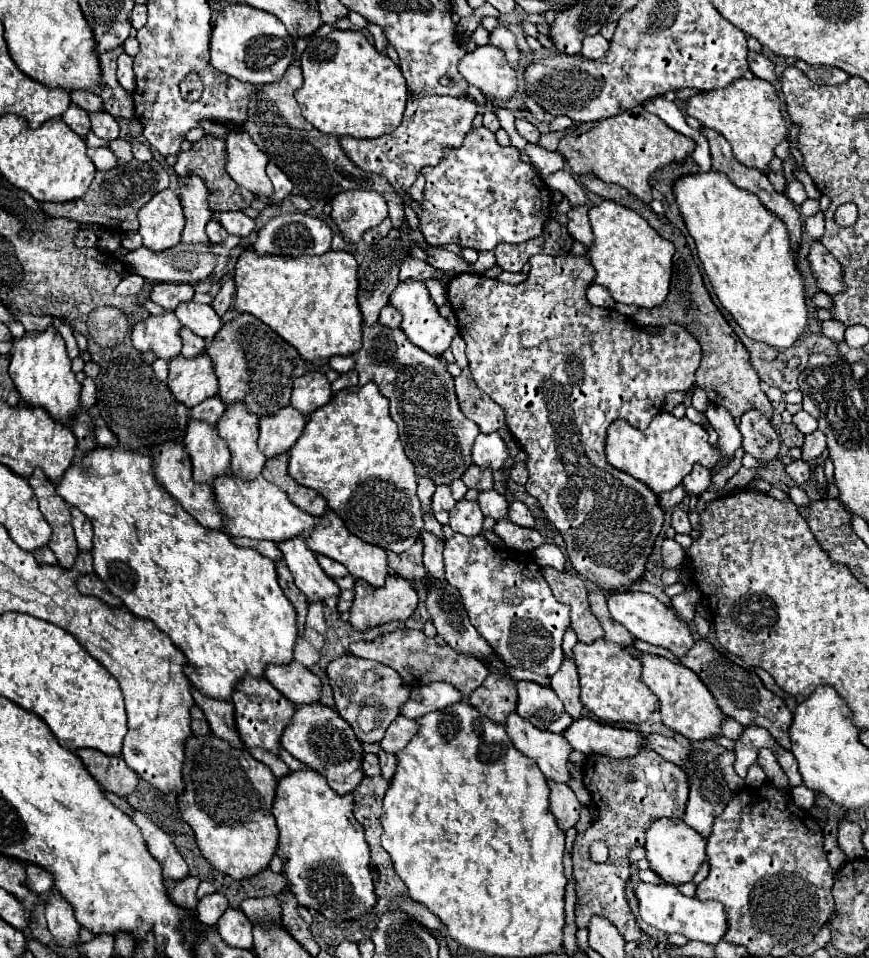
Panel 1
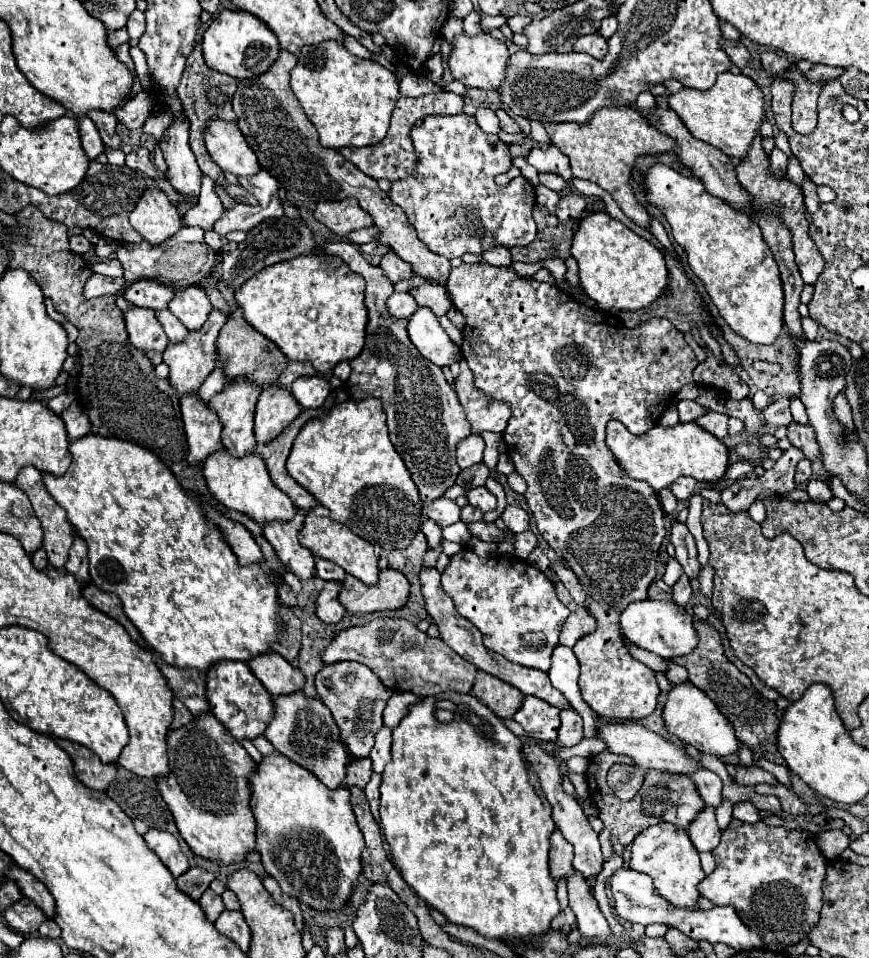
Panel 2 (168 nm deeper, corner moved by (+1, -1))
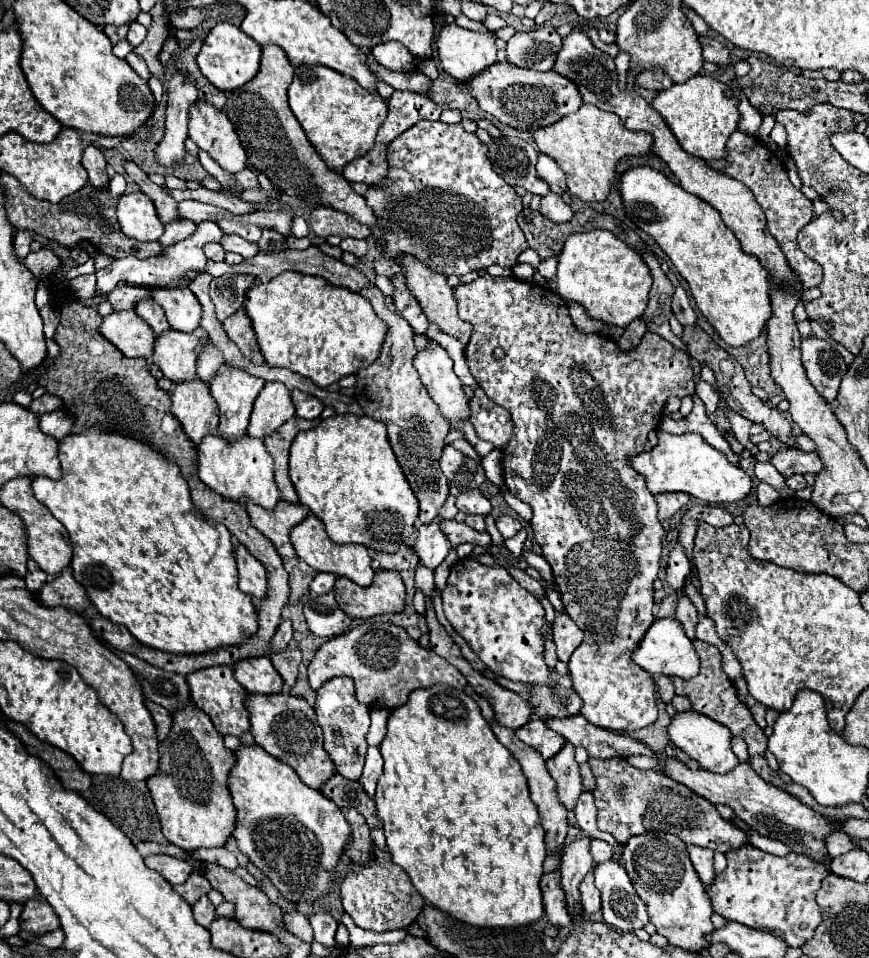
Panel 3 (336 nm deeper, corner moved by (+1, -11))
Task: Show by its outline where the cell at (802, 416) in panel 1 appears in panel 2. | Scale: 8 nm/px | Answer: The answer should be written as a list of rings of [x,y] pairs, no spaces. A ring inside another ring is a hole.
[[[791,423],[787,427],[787,439],[791,441],[793,447],[797,447],[799,451],[803,451],[805,459],[815,461],[819,457],[819,445],[817,445],[817,437],[813,433],[813,429],[809,425],[799,425],[799,423]]]

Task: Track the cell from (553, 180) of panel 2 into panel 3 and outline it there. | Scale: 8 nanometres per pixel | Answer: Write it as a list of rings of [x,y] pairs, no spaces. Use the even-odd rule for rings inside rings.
[[[501,137],[493,139],[489,145],[489,159],[495,167],[495,171],[513,187],[523,185],[527,191],[535,195],[547,195],[551,193],[551,187],[547,181],[543,181],[537,171],[537,149],[531,147],[527,141],[517,137]],[[515,155],[523,155],[527,159],[515,159]]]

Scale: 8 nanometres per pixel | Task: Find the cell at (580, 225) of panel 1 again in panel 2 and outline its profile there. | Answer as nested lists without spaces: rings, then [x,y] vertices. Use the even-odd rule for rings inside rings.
[[[575,193],[561,195],[555,215],[557,215],[559,221],[567,223],[567,221],[571,221],[571,217],[581,217],[585,207],[587,207],[587,201],[581,195],[575,195]]]

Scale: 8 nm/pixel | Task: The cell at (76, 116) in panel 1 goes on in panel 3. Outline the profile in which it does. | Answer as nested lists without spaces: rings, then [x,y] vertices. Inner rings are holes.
[[[89,145],[83,151],[83,167],[89,173],[89,183],[93,183],[95,187],[105,187],[109,183],[105,165],[107,165],[107,161],[105,161],[103,153],[95,145]]]

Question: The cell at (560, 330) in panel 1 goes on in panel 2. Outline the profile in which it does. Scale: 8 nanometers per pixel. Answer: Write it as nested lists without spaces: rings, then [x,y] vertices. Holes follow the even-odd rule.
[[[463,263],[455,269],[451,269],[449,281],[447,281],[447,291],[449,297],[453,301],[453,305],[465,315],[467,325],[463,329],[463,345],[461,345],[461,353],[465,357],[465,361],[469,363],[469,369],[473,371],[475,377],[475,385],[477,389],[481,389],[483,393],[487,393],[489,397],[497,399],[497,401],[507,401],[513,409],[513,415],[507,423],[507,429],[503,431],[503,441],[507,445],[507,455],[515,465],[515,471],[525,479],[527,483],[527,491],[525,491],[525,501],[529,505],[529,509],[533,511],[535,523],[539,533],[543,535],[543,539],[549,543],[551,549],[555,549],[555,553],[563,557],[563,561],[569,565],[569,569],[575,573],[575,577],[579,579],[583,591],[585,591],[585,609],[597,619],[597,629],[585,637],[581,637],[577,641],[577,645],[573,647],[573,653],[581,665],[581,675],[579,675],[579,689],[581,695],[585,699],[585,703],[603,719],[619,719],[619,721],[637,721],[643,719],[647,715],[651,715],[657,707],[657,697],[659,697],[659,685],[655,681],[655,673],[645,667],[643,663],[639,663],[637,659],[631,657],[623,635],[621,635],[621,627],[619,627],[619,615],[621,611],[633,603],[633,601],[643,601],[647,599],[647,589],[653,583],[655,575],[657,575],[657,553],[661,547],[661,541],[665,537],[665,521],[663,521],[663,511],[661,511],[661,503],[657,493],[643,481],[631,479],[621,465],[617,463],[615,455],[609,451],[609,447],[605,445],[605,425],[611,419],[617,419],[625,425],[629,425],[629,431],[633,435],[643,435],[647,433],[653,425],[657,425],[659,417],[663,415],[663,411],[671,405],[675,391],[679,391],[683,385],[693,381],[693,369],[697,367],[697,359],[693,349],[685,343],[683,333],[679,333],[673,323],[669,319],[651,319],[647,323],[641,323],[633,329],[621,325],[621,319],[611,315],[611,313],[603,313],[599,309],[591,309],[575,299],[571,299],[569,293],[549,285],[549,283],[541,283],[529,277],[519,277],[511,267],[493,267],[489,263]]]

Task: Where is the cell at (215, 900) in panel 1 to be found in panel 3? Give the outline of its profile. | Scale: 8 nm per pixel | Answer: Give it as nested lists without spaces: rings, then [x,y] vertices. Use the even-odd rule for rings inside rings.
[[[201,897],[195,905],[193,905],[193,915],[195,915],[195,921],[203,927],[209,927],[213,923],[213,919],[217,917],[215,913],[215,907],[209,903],[209,897]]]

